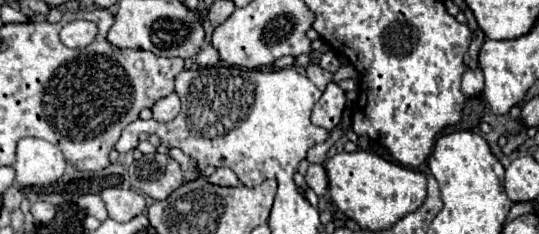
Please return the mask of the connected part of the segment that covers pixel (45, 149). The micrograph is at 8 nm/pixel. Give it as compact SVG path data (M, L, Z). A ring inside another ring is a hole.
M22 138L16 150L16 182L20 186L50 186L64 174L62 152L40 138Z

